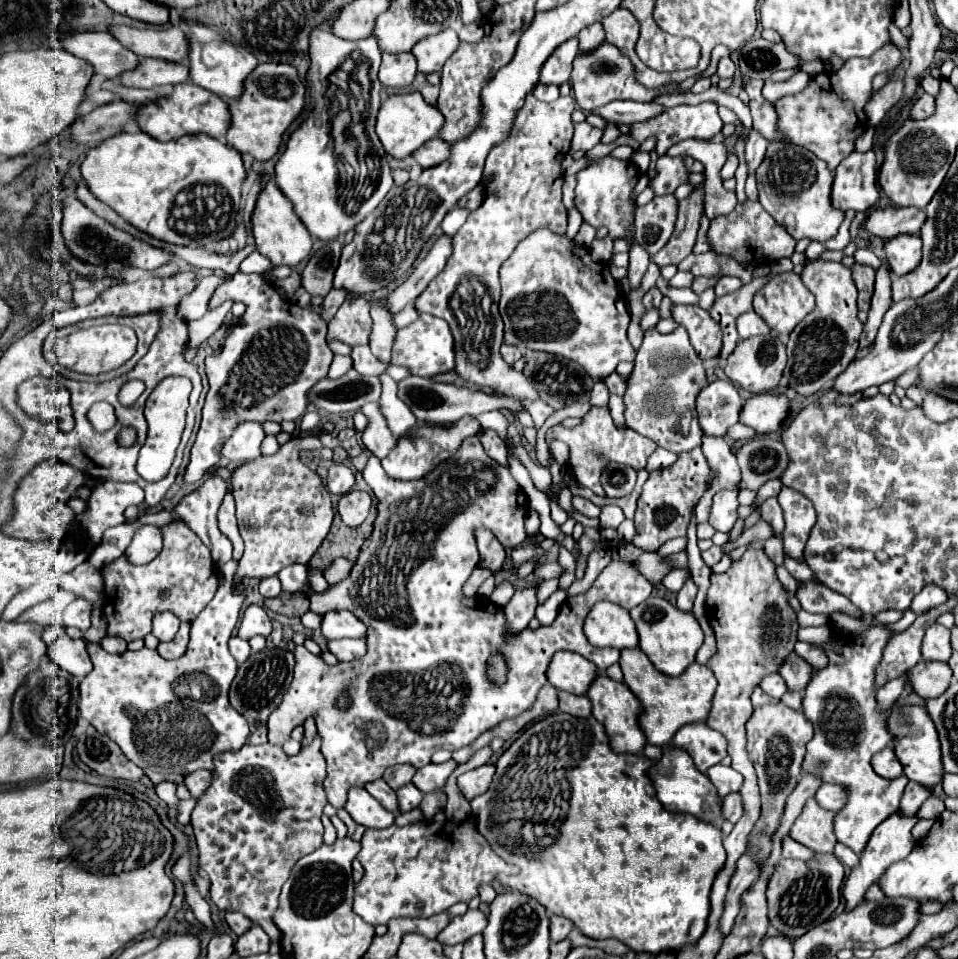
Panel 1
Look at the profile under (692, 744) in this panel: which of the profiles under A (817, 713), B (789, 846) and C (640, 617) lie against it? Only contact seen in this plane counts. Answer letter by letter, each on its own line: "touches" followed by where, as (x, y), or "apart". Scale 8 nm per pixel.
A: apart
B: apart
C: apart

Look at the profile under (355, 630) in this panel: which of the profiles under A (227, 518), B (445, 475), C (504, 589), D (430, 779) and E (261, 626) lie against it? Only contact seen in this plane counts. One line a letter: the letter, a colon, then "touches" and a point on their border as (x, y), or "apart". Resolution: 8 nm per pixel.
A: apart
B: touches (358, 619)
C: apart
D: apart
E: apart

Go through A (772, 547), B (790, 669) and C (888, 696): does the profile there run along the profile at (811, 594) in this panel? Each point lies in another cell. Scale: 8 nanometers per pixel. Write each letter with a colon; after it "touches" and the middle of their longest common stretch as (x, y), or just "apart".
A: apart
B: apart
C: apart

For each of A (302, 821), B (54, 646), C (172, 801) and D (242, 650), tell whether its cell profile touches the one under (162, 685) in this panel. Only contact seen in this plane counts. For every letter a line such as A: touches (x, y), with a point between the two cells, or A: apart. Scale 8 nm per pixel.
A: touches (226, 751)
B: touches (90, 661)
C: touches (166, 781)
D: touches (230, 651)

